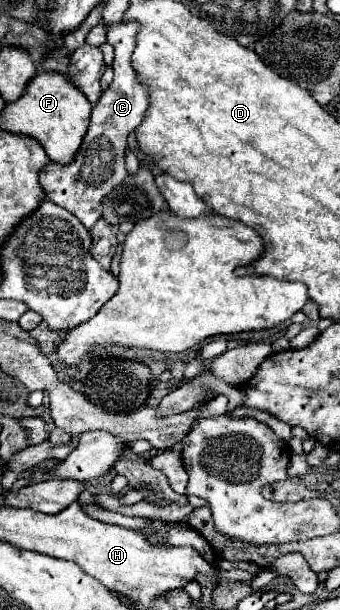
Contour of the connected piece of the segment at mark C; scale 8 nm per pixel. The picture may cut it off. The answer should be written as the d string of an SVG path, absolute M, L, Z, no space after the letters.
M136 22L110 24L108 44L112 44L114 52L116 52L114 66L112 66L114 82L110 84L108 90L102 92L98 104L92 108L92 120L90 120L88 132L82 140L82 146L76 154L76 160L66 166L50 162L40 174L40 184L46 192L46 200L52 200L54 204L66 208L88 230L102 216L102 200L106 198L106 194L128 176L128 172L124 168L126 138L132 130L136 130L140 126L140 122L148 110L146 88L136 80L136 72L132 70L132 64L130 64L136 32L138 32Z

